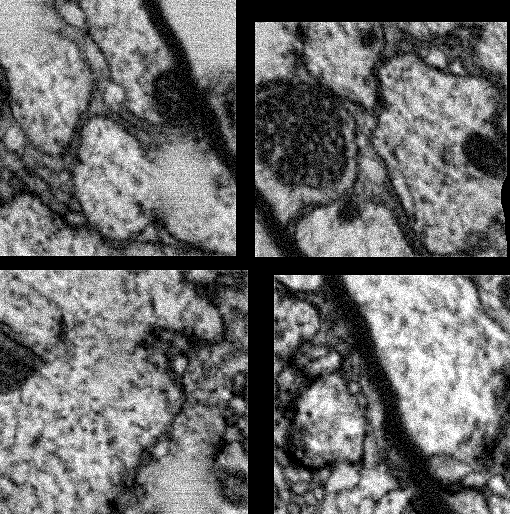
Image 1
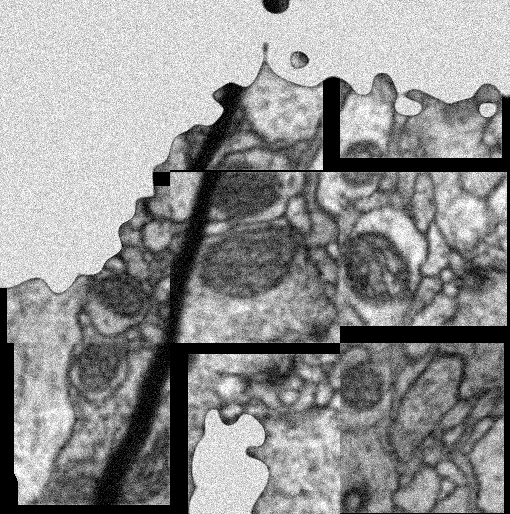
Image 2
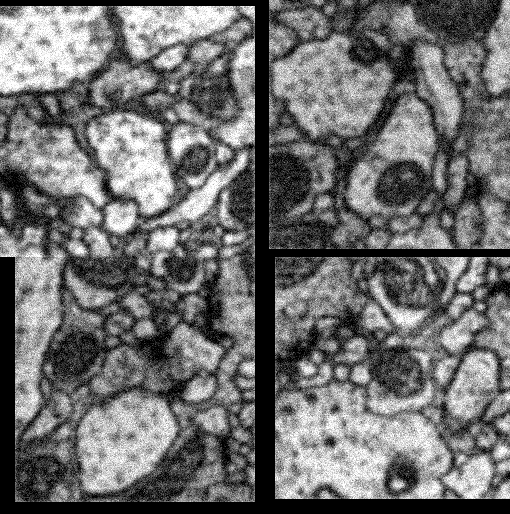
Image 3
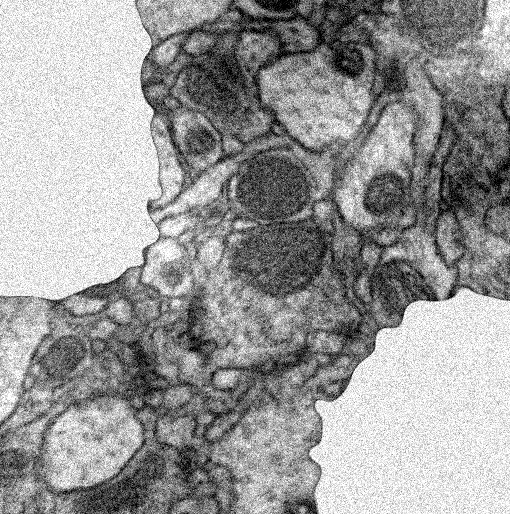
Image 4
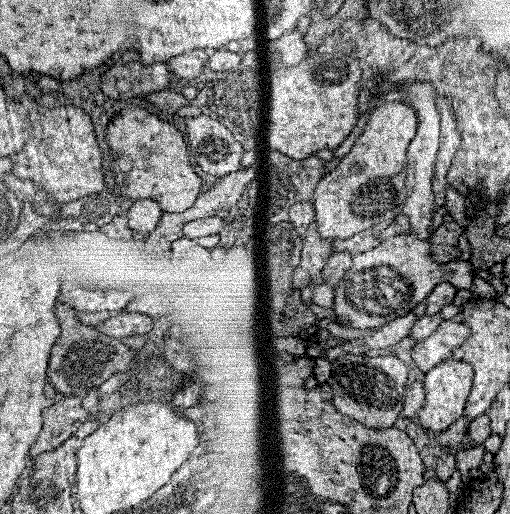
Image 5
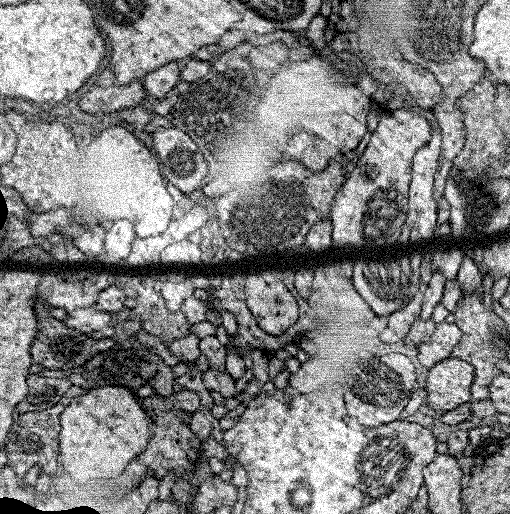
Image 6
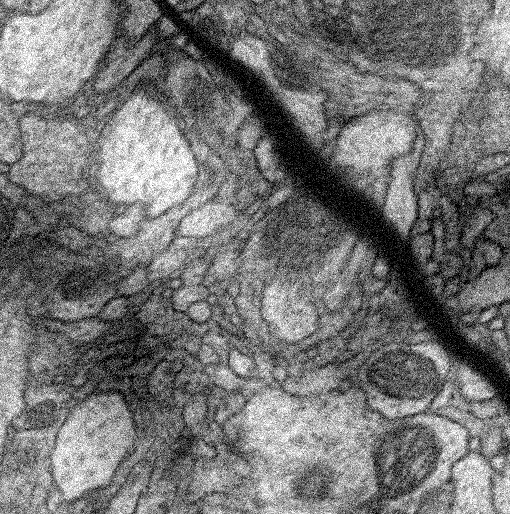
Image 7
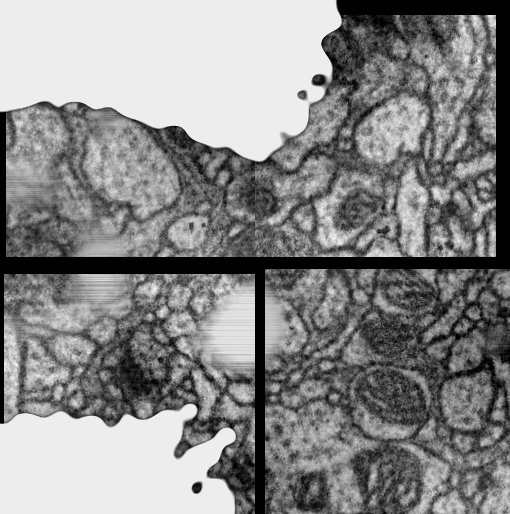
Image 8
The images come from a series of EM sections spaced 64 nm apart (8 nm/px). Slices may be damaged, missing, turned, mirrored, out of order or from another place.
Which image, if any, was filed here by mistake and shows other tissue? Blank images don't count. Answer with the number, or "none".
1

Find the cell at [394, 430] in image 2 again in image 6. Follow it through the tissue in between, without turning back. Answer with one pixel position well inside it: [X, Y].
[449, 386]

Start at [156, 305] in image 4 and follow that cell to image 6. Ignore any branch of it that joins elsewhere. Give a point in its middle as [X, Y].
[151, 310]

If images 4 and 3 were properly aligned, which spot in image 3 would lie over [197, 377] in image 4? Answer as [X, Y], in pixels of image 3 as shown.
[224, 367]

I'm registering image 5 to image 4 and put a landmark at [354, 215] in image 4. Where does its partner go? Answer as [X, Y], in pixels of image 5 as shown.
[334, 221]

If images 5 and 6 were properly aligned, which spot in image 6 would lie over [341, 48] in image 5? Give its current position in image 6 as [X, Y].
[357, 52]

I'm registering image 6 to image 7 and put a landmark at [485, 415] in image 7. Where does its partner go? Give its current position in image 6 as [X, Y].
[451, 422]

